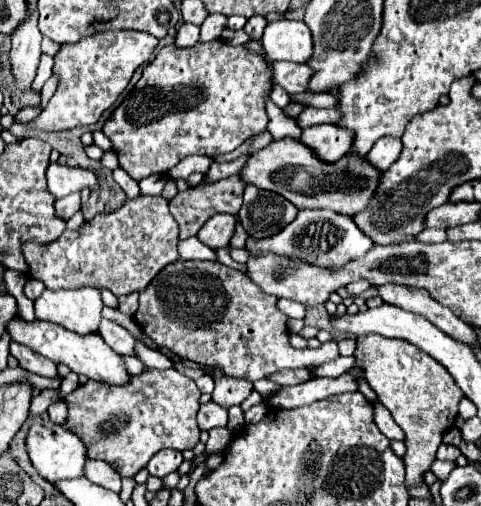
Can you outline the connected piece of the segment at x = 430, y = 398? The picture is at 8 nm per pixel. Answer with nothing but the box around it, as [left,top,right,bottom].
[356,337,464,485]

